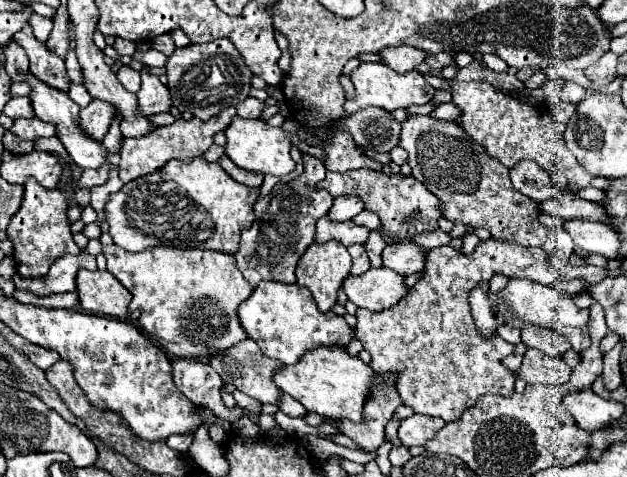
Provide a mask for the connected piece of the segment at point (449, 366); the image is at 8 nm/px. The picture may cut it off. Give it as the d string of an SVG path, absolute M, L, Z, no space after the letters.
M490 239L488 243L480 243L474 253L464 255L452 247L434 247L426 253L426 265L422 271L422 279L408 289L408 293L390 309L384 309L380 313L358 309L358 325L356 335L362 341L364 349L372 355L372 369L374 371L396 371L400 373L400 379L404 381L404 387L398 387L398 393L402 397L402 403L412 407L414 413L424 413L432 417L442 417L444 421L460 419L460 415L476 405L476 399L486 393L510 397L514 393L514 373L502 365L502 359L514 351L514 345L500 339L496 333L492 337L484 337L476 325L474 317L470 313L468 295L476 285L488 283L496 273L502 273L504 277L528 277L532 281L540 281L546 285L554 285L558 281L572 281L572 279L586 279L590 285L604 279L606 269L594 267L594 265L580 265L574 267L570 263L564 265L564 275L560 277L560 271L550 263L548 253L544 253L538 247L520 247L512 243L500 243Z

